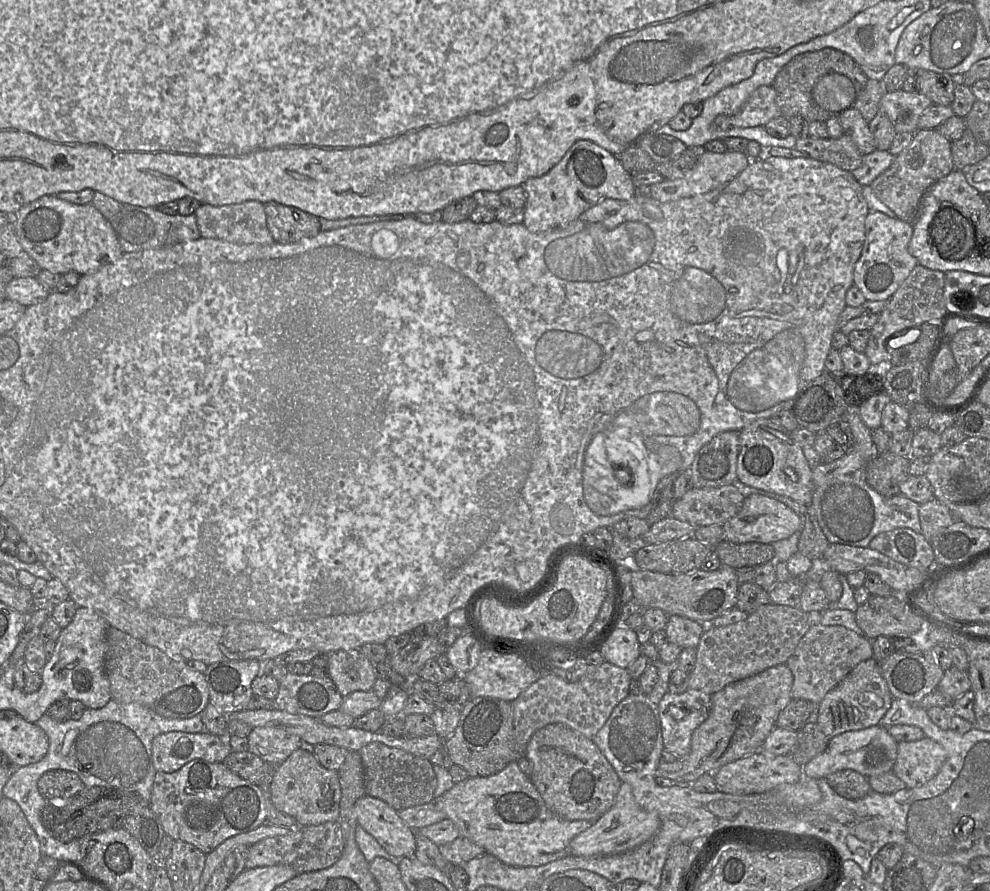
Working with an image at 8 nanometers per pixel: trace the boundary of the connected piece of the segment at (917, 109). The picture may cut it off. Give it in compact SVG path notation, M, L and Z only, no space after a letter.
M903 90L886 92L880 101L879 111L887 115L896 133L915 133L920 116L932 101L924 94L909 93Z

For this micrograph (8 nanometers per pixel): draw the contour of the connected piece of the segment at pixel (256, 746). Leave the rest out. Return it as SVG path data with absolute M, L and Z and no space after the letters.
M254 727L247 738L248 751L274 766L282 764L303 743L299 736L274 727Z

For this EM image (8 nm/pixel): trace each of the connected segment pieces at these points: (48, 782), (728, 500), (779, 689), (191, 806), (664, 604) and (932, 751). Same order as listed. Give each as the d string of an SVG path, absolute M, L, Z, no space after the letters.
M49 770L39 778L37 787L46 800L54 798L68 800L86 786L74 772Z
M734 485L716 488L691 488L682 498L675 500L671 517L688 522L696 527L723 525L734 517L742 507L743 496Z
M779 664L764 670L763 672L731 683L719 692L711 694L710 711L707 719L697 727L691 737L690 752L683 761L683 766L679 771L667 772L657 769L655 777L664 778L678 782L678 784L692 784L704 773L713 773L723 765L753 754L762 749L762 745L775 728L778 714L792 699L791 689L793 684L793 674L787 664Z
M194 759L173 773L156 773L149 808L166 835L209 854L228 838L266 823L269 803L270 792L244 780L223 763Z
M721 566L713 571L697 569L681 574L640 569L632 572L633 596L644 608L659 608L668 616L686 617L704 626L736 606L739 586L736 569L730 566Z
M928 737L898 742L897 758L892 771L908 788L915 788L935 777L945 759L945 749Z

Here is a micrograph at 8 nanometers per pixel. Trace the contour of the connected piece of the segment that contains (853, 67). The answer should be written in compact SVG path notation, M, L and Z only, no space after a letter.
M835 48L808 51L793 57L776 75L772 87L777 94L777 105L781 115L787 119L800 116L806 121L827 121L838 117L843 111L852 108L863 92L868 81L867 75L848 54Z

